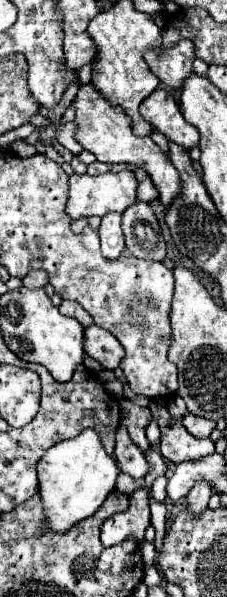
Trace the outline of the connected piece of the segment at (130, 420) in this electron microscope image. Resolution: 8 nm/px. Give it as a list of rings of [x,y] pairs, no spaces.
[[[122,399],[120,407],[122,407],[122,425],[126,425],[130,439],[138,445],[142,453],[148,453],[150,449],[150,443],[146,439],[146,425],[150,423],[148,407],[140,407],[128,399]]]

